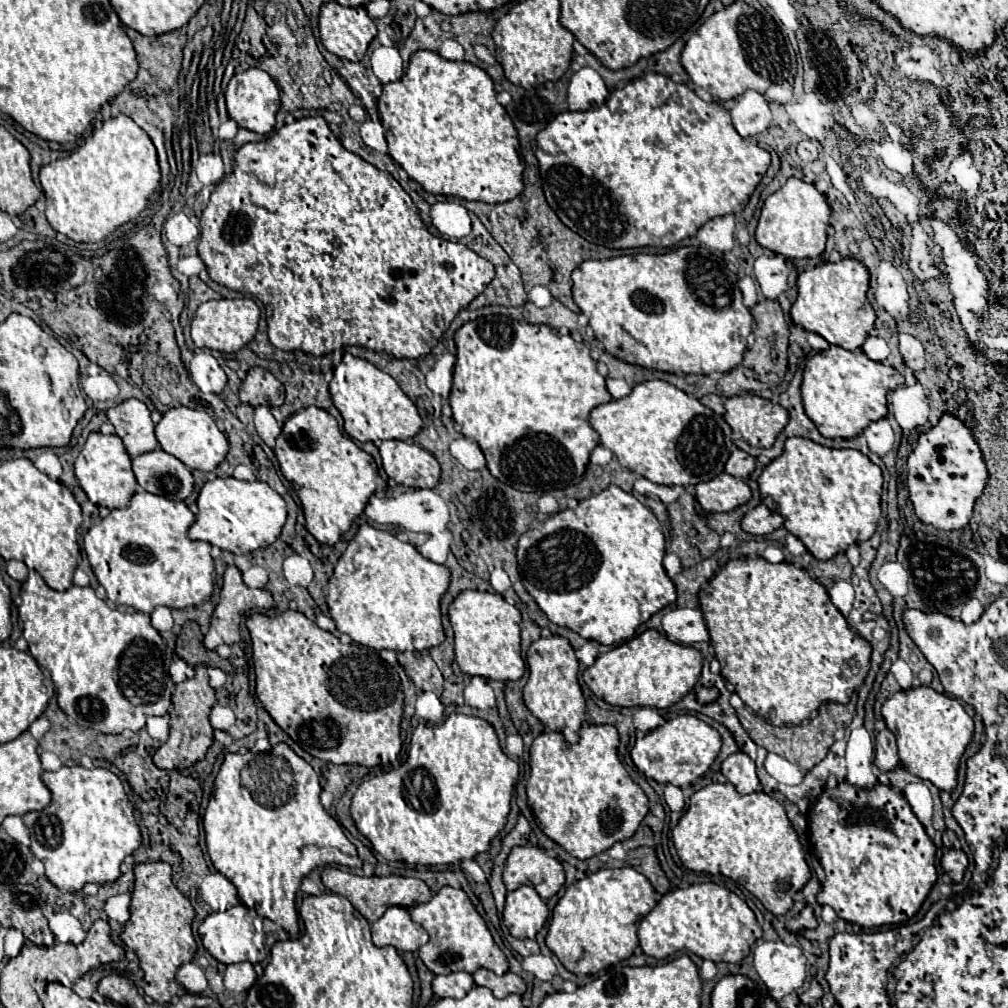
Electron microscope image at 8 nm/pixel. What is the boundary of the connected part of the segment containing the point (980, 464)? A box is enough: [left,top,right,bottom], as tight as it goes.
[908,414,988,530]

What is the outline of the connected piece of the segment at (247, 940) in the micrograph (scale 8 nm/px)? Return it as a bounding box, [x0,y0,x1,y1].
[198,904,266,964]

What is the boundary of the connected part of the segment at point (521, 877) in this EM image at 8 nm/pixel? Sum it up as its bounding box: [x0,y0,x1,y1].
[504,846,564,900]

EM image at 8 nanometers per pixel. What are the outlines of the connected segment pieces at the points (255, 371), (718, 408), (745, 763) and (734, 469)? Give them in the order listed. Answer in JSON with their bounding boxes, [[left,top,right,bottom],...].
[[240,368,282,406],[702,394,724,414],[722,752,762,794],[726,450,754,478]]

